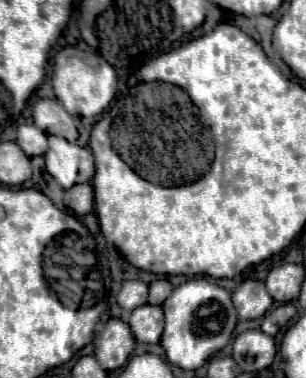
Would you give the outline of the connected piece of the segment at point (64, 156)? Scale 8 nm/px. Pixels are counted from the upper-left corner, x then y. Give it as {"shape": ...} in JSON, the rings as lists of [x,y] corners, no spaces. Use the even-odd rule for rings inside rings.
{"shape":[[[49,135],[49,151],[45,153],[47,171],[55,177],[55,181],[63,189],[69,189],[77,183],[83,151],[85,151],[85,147],[69,143],[63,137]]]}

